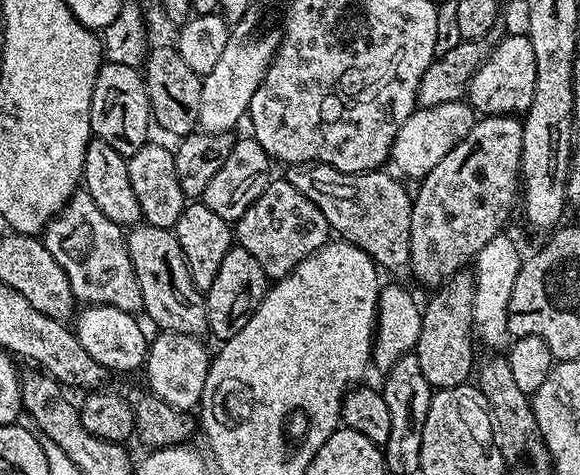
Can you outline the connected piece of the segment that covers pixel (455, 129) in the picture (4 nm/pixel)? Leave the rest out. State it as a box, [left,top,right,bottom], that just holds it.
[389,99,477,178]

